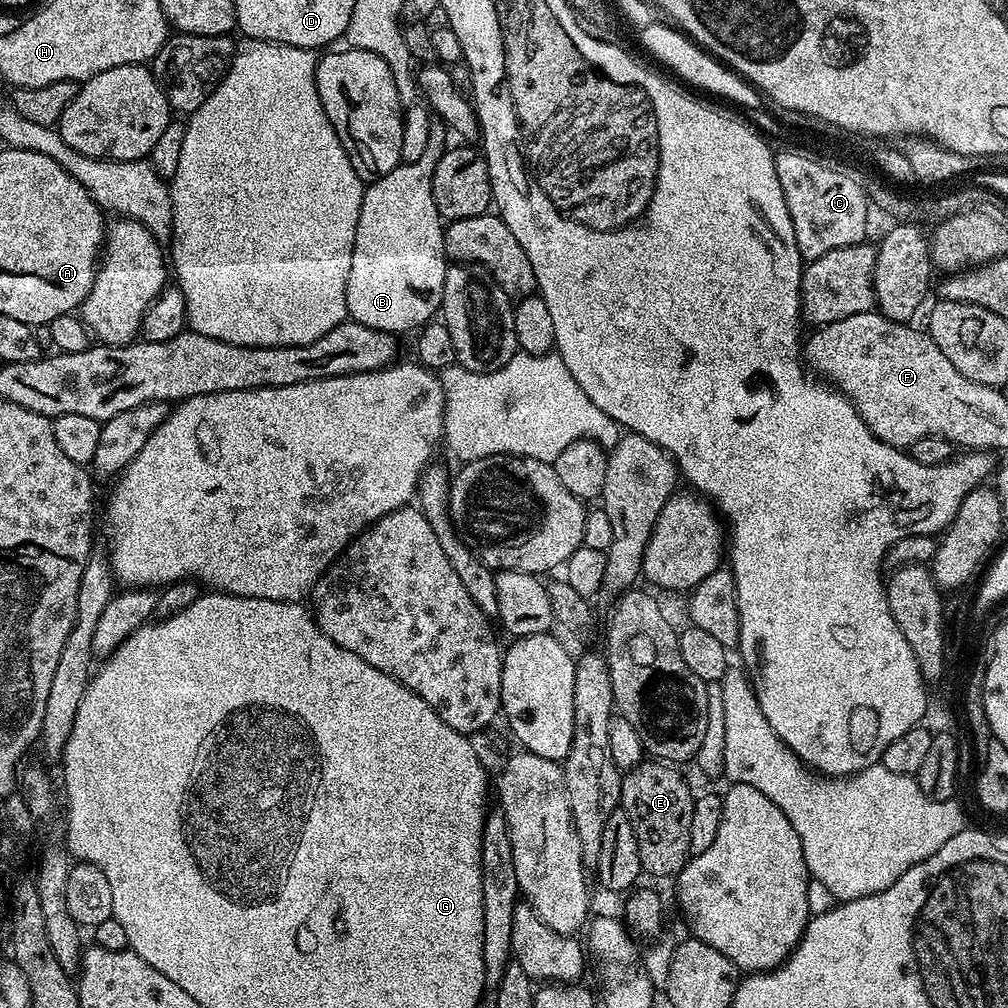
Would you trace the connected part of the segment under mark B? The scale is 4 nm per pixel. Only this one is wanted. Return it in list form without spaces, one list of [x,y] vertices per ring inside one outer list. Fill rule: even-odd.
[[[401,166],[365,187],[362,210],[358,214],[358,230],[354,238],[354,254],[350,262],[350,278],[346,282],[348,315],[362,326],[393,334],[419,330],[440,312],[444,279],[449,261],[444,254],[445,225],[432,206],[432,172],[422,166]]]

